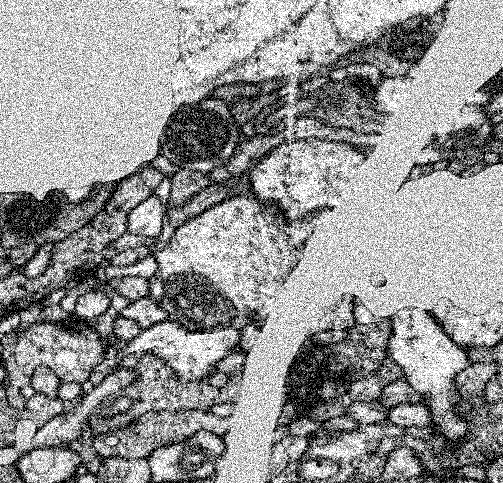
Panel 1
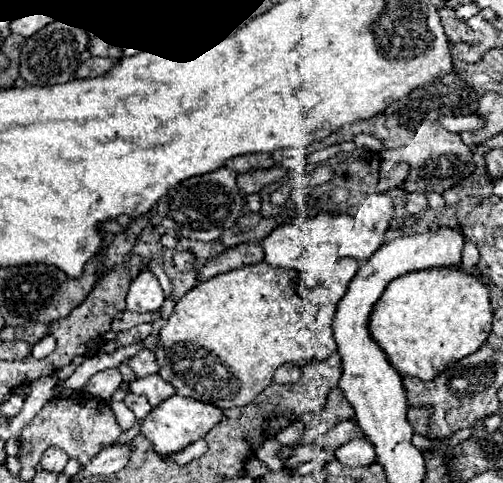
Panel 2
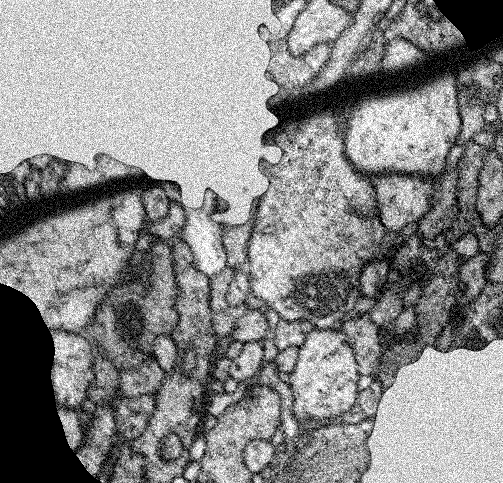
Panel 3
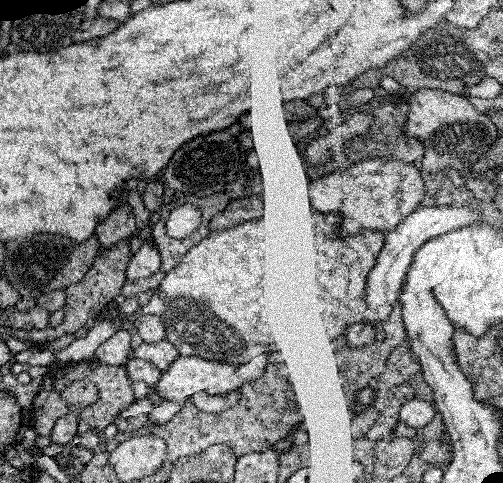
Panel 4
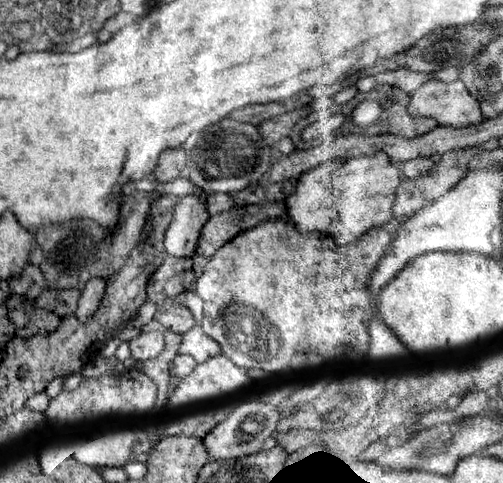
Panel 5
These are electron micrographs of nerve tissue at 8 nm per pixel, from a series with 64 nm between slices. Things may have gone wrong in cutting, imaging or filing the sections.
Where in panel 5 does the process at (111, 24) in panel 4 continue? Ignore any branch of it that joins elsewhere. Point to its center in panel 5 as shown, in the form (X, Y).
(114, 25)

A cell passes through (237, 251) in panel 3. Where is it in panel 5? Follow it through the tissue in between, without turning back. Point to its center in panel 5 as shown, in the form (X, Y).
(220, 230)

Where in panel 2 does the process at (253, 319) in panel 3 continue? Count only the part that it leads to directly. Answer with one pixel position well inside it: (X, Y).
(144, 365)

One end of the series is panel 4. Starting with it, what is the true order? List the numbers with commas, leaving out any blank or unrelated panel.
4, 2, 1, 5, 3

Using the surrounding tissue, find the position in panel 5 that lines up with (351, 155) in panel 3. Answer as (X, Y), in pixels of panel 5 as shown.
(374, 306)

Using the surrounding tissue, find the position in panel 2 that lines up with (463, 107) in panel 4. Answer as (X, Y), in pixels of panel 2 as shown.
(448, 138)

